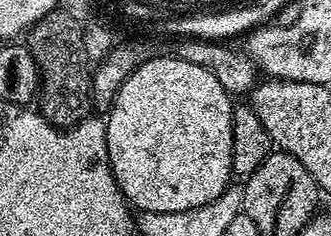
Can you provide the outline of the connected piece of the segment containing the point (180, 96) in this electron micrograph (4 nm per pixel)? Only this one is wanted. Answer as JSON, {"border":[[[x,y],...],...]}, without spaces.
{"border":[[[155,55],[138,65],[130,72],[128,79],[120,87],[120,91],[114,96],[114,103],[105,118],[107,127],[107,147],[106,160],[109,169],[113,171],[116,183],[120,187],[122,196],[135,210],[144,213],[163,213],[164,211],[192,211],[198,207],[204,207],[212,203],[228,186],[232,183],[232,115],[234,105],[232,104],[231,94],[220,87],[218,80],[204,67],[196,67],[196,63],[184,63],[176,55],[161,57]]]}

